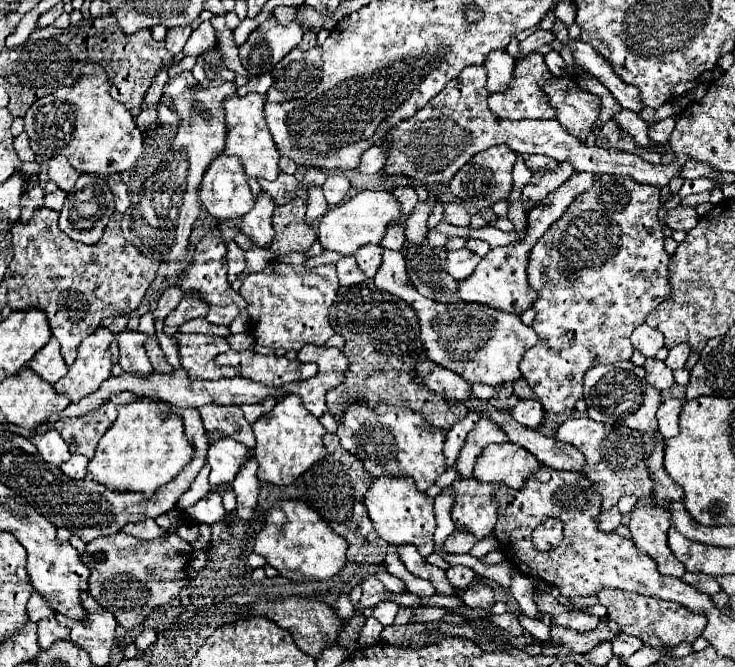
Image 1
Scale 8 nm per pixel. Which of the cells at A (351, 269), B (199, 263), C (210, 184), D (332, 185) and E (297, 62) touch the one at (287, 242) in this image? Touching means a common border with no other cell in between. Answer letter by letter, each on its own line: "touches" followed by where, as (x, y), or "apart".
A: apart
B: apart
C: apart
D: apart
E: apart

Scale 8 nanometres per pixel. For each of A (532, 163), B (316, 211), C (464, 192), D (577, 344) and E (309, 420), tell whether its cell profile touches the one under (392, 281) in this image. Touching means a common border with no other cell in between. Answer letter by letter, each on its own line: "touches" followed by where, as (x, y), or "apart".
A: apart
B: apart
C: apart
D: touches (527, 349)
E: apart

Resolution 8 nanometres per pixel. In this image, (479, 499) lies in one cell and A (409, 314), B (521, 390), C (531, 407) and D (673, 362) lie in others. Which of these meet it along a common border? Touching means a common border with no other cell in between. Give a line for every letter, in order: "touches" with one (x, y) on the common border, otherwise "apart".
A: apart
B: apart
C: apart
D: apart

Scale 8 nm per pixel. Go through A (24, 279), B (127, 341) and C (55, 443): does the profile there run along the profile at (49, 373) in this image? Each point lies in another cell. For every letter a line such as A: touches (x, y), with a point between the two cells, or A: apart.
A: touches (60, 350)
B: apart
C: apart

